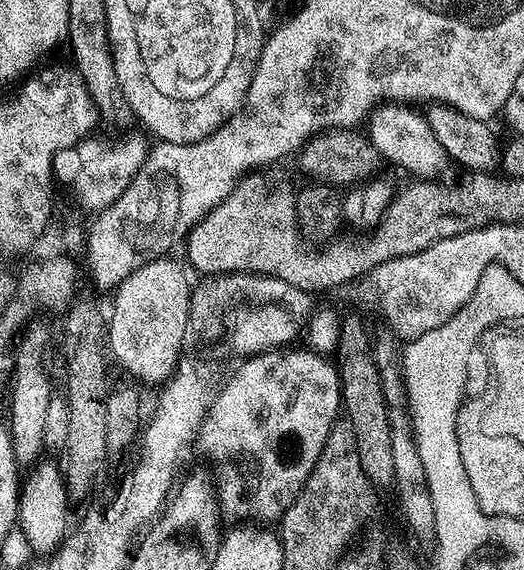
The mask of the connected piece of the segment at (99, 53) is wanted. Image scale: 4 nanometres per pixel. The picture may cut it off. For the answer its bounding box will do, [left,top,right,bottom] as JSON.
[77,19,155,145]

